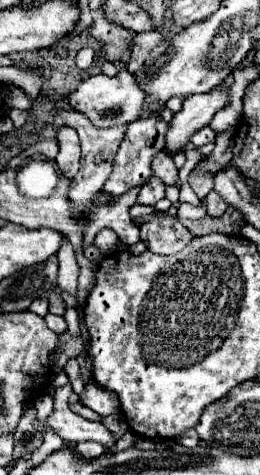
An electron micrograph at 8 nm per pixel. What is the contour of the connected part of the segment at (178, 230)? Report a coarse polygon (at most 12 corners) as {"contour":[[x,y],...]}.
{"contour":[[158,218],[140,226],[154,254],[176,254],[192,240],[178,220]]}

